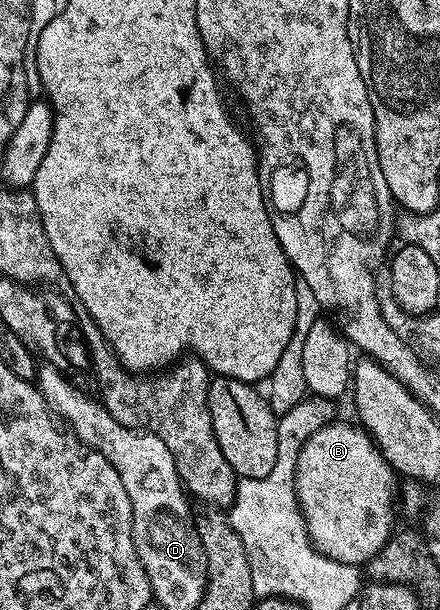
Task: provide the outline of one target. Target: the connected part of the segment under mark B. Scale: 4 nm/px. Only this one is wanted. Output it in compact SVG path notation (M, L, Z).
M333 420L318 428L302 445L302 452L298 452L296 492L313 546L328 558L359 567L368 563L394 533L392 521L398 518L394 505L398 498L398 475L376 446L376 439L363 426L352 422Z

